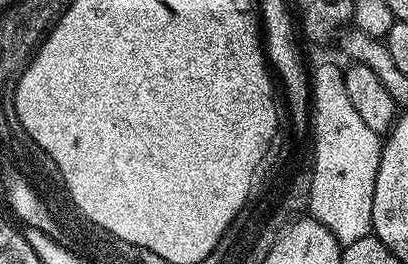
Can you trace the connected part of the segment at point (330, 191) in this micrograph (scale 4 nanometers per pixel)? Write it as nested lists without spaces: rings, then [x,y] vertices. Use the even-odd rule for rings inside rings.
[[[318,65],[312,69],[312,133],[315,133],[309,216],[324,223],[345,247],[372,233],[372,191],[376,191],[376,171],[382,158],[383,138],[356,112],[344,87],[344,69],[338,65]]]

